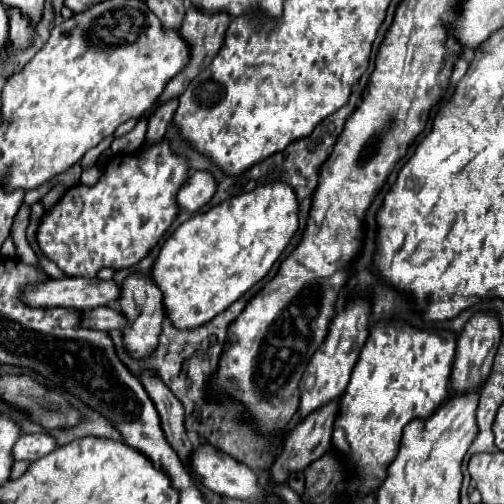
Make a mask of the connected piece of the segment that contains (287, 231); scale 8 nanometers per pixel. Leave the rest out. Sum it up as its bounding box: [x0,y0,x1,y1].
[152,183,298,329]

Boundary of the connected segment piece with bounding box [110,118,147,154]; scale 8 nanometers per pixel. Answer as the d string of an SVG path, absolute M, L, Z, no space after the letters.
M145 118L138 119L132 131L114 139L110 146L113 154L133 153L143 144L146 132L147 120Z

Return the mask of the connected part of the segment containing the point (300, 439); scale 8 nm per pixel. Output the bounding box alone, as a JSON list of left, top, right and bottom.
[270,399,338,483]

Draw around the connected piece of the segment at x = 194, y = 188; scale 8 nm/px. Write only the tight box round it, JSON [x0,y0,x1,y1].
[178,171,216,213]

